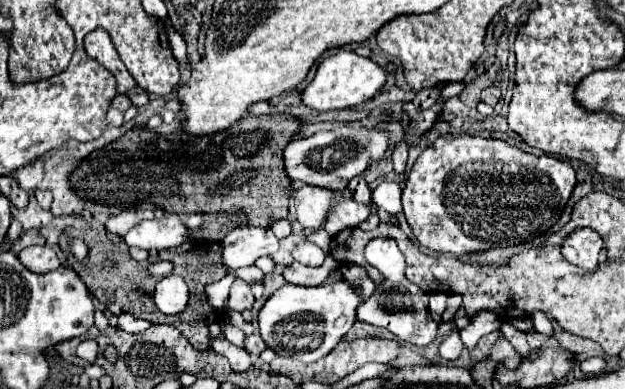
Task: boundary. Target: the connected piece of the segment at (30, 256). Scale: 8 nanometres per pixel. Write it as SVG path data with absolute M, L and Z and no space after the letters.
M45 245L25 247L23 251L19 251L17 257L29 271L33 271L37 275L49 273L49 271L61 267L61 261L59 261L57 253L51 247L45 247Z

